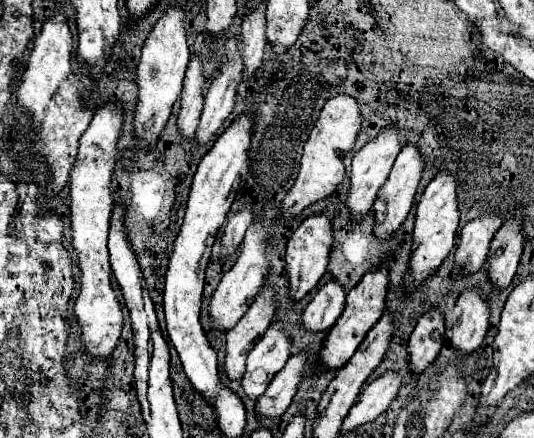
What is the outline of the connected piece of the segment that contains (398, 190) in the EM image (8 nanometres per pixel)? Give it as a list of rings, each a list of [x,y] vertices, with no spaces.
[[[415,144],[403,146],[403,150],[399,152],[399,156],[393,164],[393,170],[389,174],[387,184],[379,190],[377,200],[373,204],[373,212],[375,212],[375,218],[377,218],[377,224],[375,224],[375,234],[377,236],[389,236],[403,224],[403,220],[407,218],[407,214],[413,206],[413,198],[415,198],[423,168],[425,168],[425,158],[423,158],[421,150]]]

